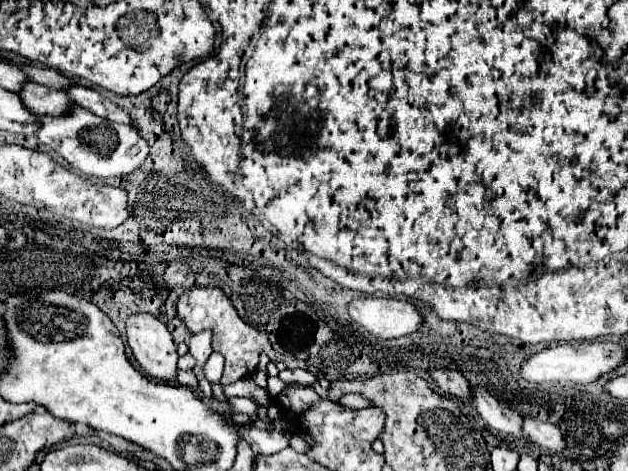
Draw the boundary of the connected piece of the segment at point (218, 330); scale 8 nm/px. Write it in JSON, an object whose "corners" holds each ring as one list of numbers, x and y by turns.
{"corners":[[193,285,191,289,185,289,177,299,177,315,181,317,181,321,187,325,187,329,191,333,199,333,203,329,213,331,211,347,215,353,221,353,225,357,225,371,221,377,221,385,229,385,229,383,235,383,237,379,251,377,259,365,261,351,265,351,265,353,273,355,273,359,277,359,277,351,271,347,269,335,265,335,263,331,257,331,257,327,245,323,239,317,233,303,229,301,229,297,219,287]]}

